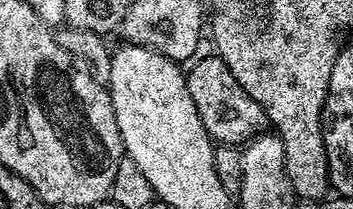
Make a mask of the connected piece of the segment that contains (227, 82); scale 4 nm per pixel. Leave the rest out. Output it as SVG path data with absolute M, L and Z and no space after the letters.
M210 54L192 69L187 69L186 79L190 98L194 98L194 106L198 106L198 118L202 118L202 126L213 141L240 146L263 129L260 127L266 124L264 107L239 85L218 55Z

